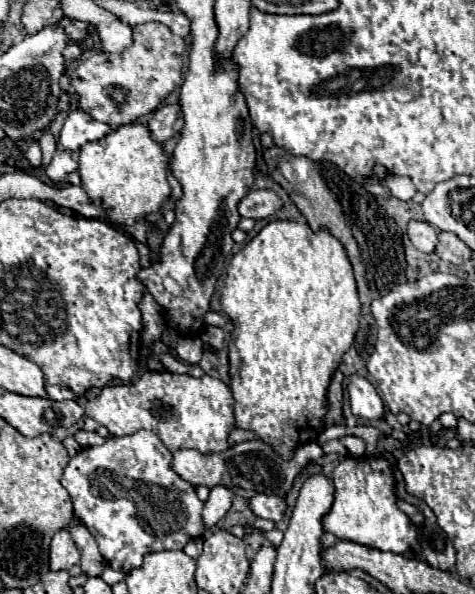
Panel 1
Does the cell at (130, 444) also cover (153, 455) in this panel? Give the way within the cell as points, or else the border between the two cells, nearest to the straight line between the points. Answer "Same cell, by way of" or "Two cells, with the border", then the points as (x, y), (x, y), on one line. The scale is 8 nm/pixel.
Same cell, by way of (142, 447)

